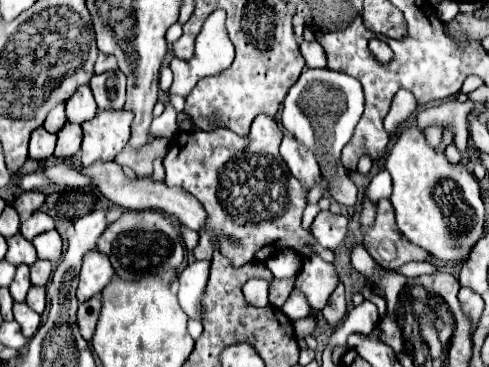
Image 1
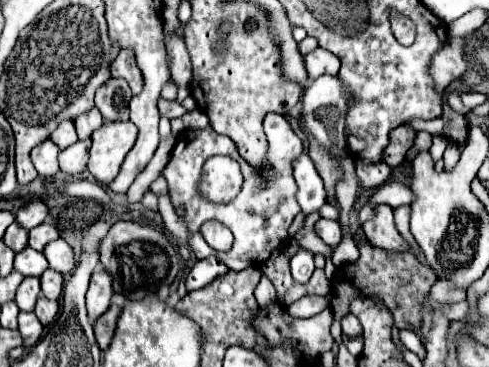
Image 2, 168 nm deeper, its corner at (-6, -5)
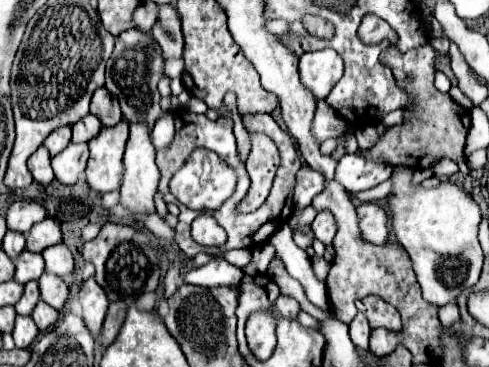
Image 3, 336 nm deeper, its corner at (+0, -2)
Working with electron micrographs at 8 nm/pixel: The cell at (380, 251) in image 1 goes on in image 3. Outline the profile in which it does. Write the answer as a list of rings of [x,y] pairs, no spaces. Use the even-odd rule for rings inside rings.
[[[374,202],[360,204],[356,212],[358,212],[358,226],[360,226],[362,238],[370,244],[384,244],[388,238],[386,212]]]

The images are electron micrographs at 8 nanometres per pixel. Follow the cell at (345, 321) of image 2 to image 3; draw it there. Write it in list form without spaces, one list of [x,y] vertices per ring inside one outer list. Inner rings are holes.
[[[358,314],[358,316],[352,320],[352,324],[350,324],[350,338],[352,338],[352,342],[354,342],[358,348],[368,350],[370,332],[372,332],[372,328],[368,326],[368,320],[366,320],[362,314]]]

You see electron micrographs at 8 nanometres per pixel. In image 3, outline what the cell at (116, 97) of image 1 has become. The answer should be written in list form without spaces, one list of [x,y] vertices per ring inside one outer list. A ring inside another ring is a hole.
[[[98,88],[94,92],[90,112],[102,122],[102,126],[116,126],[122,120],[120,106],[118,106],[116,98],[106,88]]]

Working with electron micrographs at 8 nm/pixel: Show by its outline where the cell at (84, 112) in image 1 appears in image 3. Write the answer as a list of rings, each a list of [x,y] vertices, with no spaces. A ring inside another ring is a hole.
[[[88,114],[84,116],[80,122],[76,122],[76,126],[72,126],[72,142],[90,142],[98,132],[100,132],[102,124],[96,116]]]

